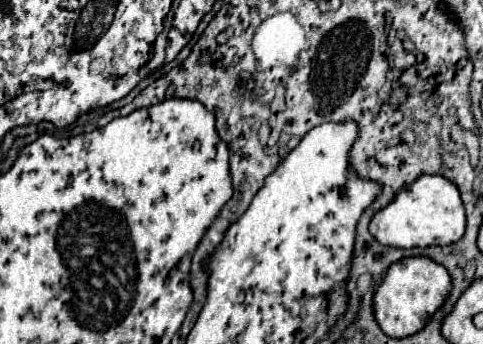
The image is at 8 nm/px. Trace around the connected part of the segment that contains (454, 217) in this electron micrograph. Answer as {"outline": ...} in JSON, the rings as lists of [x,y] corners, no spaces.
{"outline":[[[420,176],[414,184],[406,186],[394,202],[384,210],[376,212],[370,222],[370,234],[384,246],[402,250],[426,248],[426,246],[448,246],[458,242],[466,230],[464,204],[458,188],[444,176]]]}

